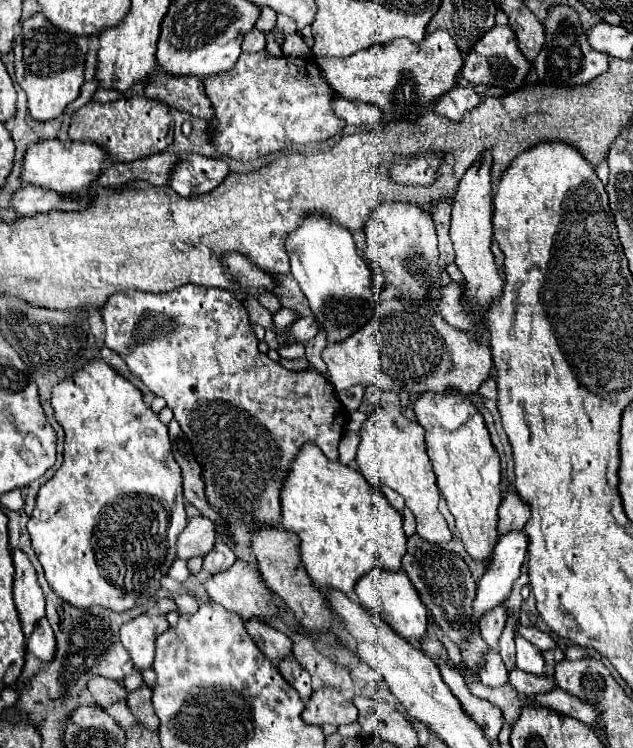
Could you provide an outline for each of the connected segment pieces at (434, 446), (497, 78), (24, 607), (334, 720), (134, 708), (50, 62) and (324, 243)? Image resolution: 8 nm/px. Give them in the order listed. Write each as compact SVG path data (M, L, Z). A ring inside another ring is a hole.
M447 392L443 396L421 394L413 410L417 414L417 422L425 428L427 450L433 462L433 472L437 474L437 486L447 500L449 512L455 516L457 536L473 560L489 566L495 542L499 540L497 508L503 494L499 486L499 454L491 444L483 416L477 412L471 400L459 392Z
M495 26L479 40L479 44L473 46L469 54L465 54L465 64L463 64L461 74L471 84L501 86L505 92L513 92L525 84L529 70L531 70L531 64L519 52L515 32L511 30L511 26Z
M19 548L13 550L13 564L15 564L15 584L13 584L15 604L17 604L19 616L23 618L25 638L29 638L35 622L45 616L45 598L37 582L35 568L23 550Z
M325 686L311 694L301 718L311 726L353 724L357 720L357 708L351 700L345 700L339 690Z
M143 686L143 688L129 694L127 704L129 704L129 708L131 708L131 712L133 712L133 716L137 718L139 724L143 724L145 728L157 732L159 730L159 718L153 712L151 694L153 694L153 690L149 686Z
M41 12L33 14L21 24L19 34L15 36L13 46L13 64L15 64L15 82L25 90L29 98L29 114L39 120L53 120L63 114L67 104L79 98L83 80L83 66L87 56L89 38L75 38L55 30L43 18Z
M307 216L299 230L287 236L287 250L291 256L291 274L307 296L309 306L325 330L329 344L349 338L363 322L371 318L371 308L377 302L373 270L365 258L357 254L349 230L343 230L329 218ZM333 256L337 256L337 260Z

